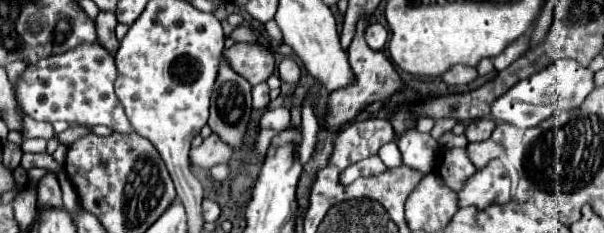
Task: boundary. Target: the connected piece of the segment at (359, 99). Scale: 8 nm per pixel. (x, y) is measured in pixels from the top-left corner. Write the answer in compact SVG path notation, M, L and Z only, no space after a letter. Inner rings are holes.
M367 19L359 21L359 27L357 27L357 33L351 41L351 47L349 47L349 63L351 63L351 69L355 71L355 83L347 89L341 89L341 91L333 91L329 95L329 101L327 101L327 113L323 117L323 129L317 133L317 147L311 155L311 159L305 163L303 167L303 175L301 175L301 183L297 185L297 205L299 205L299 211L307 211L307 205L309 205L309 191L311 191L311 183L315 179L315 173L319 169L323 169L329 161L329 155L333 151L333 137L335 133L349 121L353 121L367 105L375 103L375 101L385 101L387 97L399 93L405 89L405 83L401 81L399 73L395 71L395 67L391 65L389 59L385 59L385 55L381 51L373 51L371 47L367 47L365 39L363 39L363 31L365 27L369 25Z

